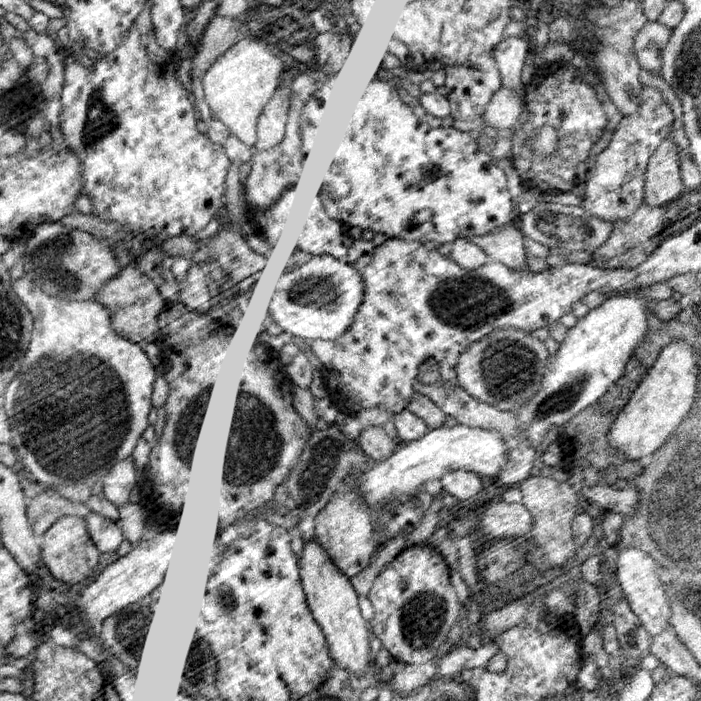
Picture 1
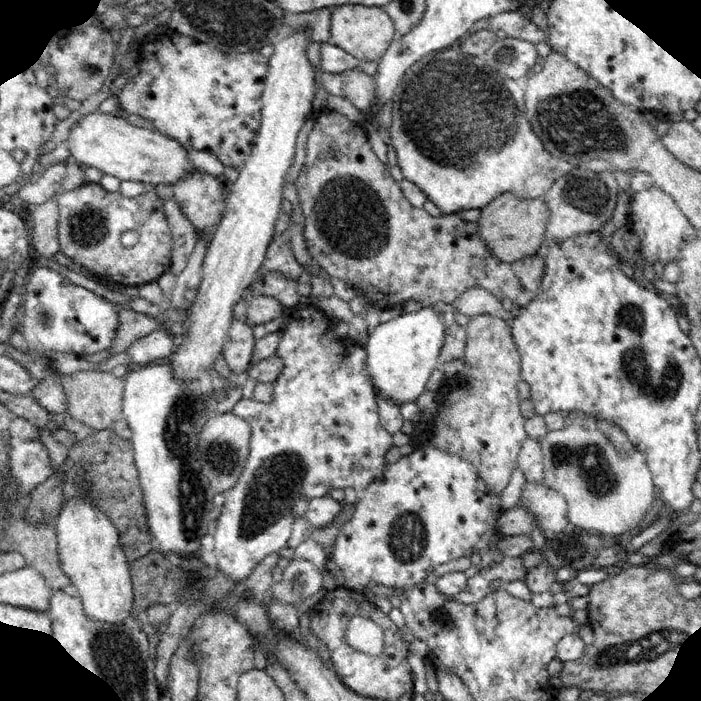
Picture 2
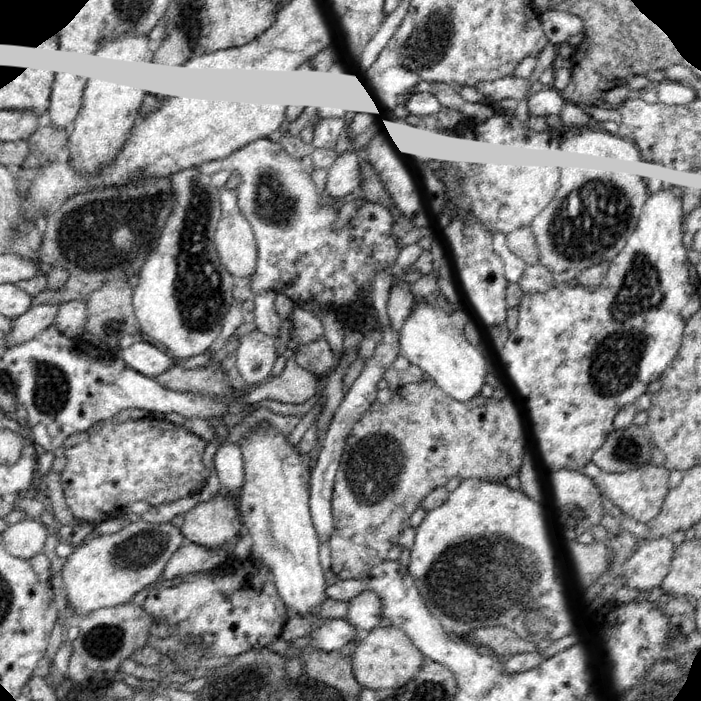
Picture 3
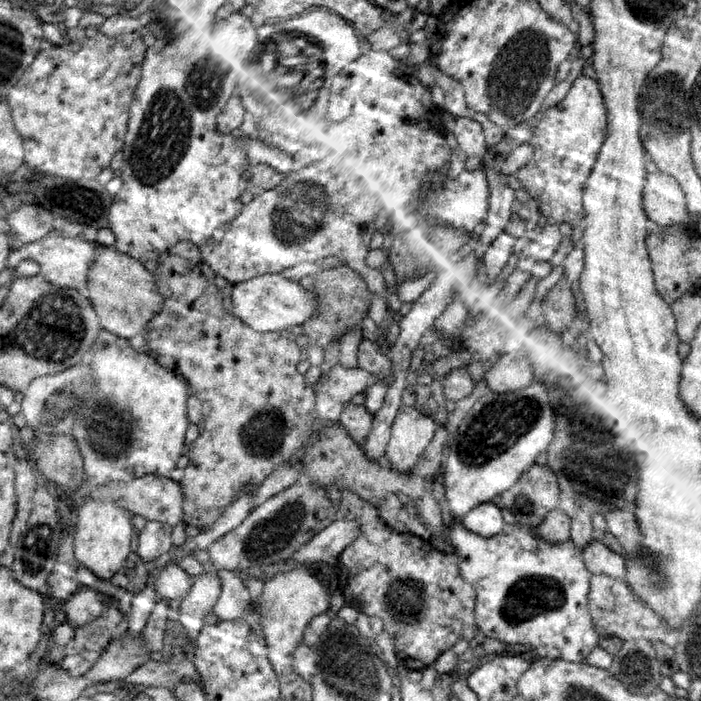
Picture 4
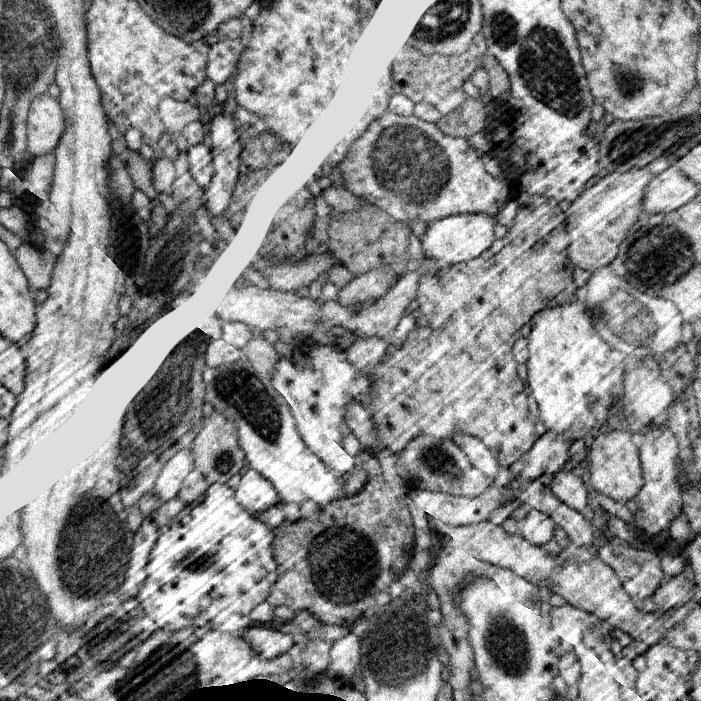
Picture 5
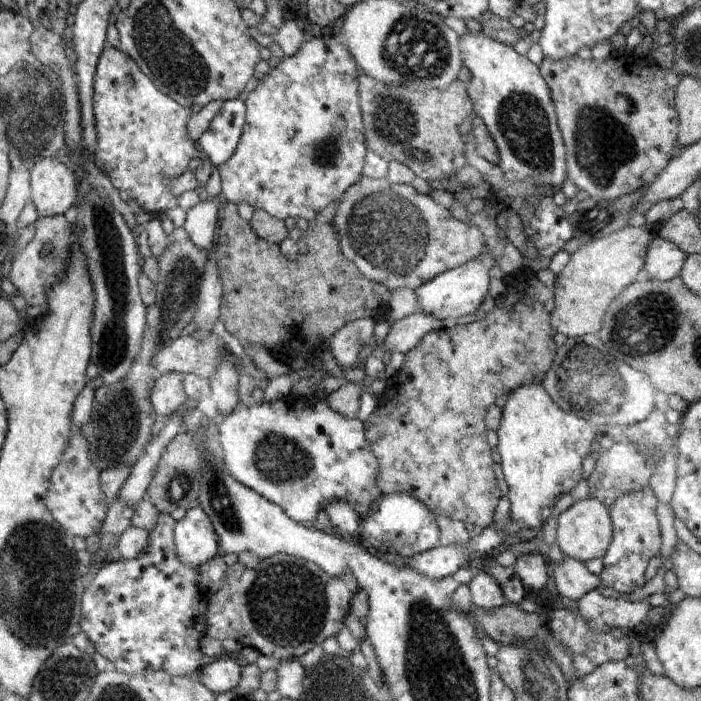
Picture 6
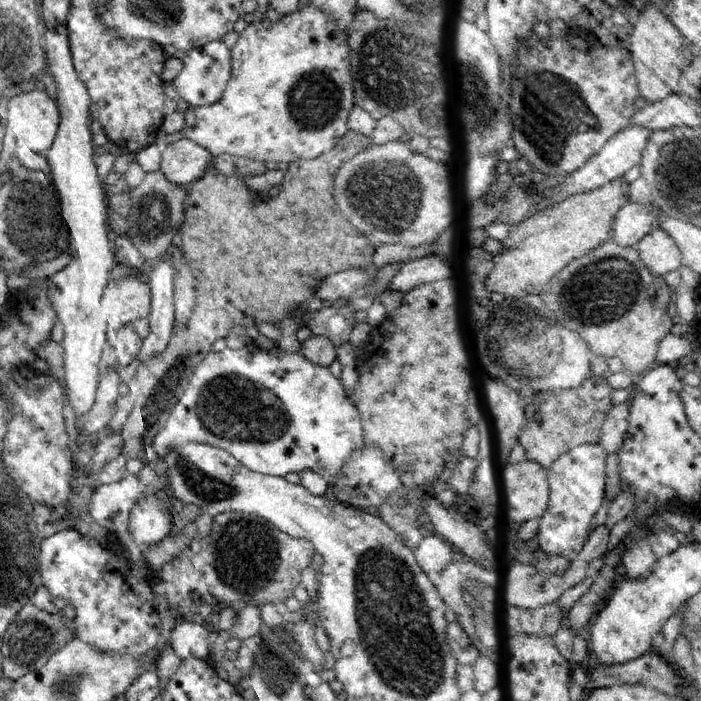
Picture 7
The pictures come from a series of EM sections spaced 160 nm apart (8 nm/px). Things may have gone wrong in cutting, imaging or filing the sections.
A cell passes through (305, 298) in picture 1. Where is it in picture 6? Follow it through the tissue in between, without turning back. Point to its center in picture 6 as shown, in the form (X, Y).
(459, 292)

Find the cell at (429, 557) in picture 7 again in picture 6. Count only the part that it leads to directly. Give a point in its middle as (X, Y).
(486, 592)

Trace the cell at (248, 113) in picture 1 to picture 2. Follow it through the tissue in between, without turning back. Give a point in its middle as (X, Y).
(608, 491)

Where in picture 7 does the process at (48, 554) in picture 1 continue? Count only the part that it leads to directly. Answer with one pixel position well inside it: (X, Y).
(520, 491)

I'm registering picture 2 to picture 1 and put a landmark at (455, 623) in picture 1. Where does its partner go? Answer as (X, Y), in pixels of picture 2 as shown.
(59, 248)

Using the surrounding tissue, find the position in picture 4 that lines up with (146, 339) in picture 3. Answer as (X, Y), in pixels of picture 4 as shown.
(496, 499)

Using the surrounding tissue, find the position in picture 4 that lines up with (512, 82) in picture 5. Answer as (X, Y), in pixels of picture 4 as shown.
(205, 138)

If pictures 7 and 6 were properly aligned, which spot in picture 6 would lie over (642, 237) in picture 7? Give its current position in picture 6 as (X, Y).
(685, 266)

